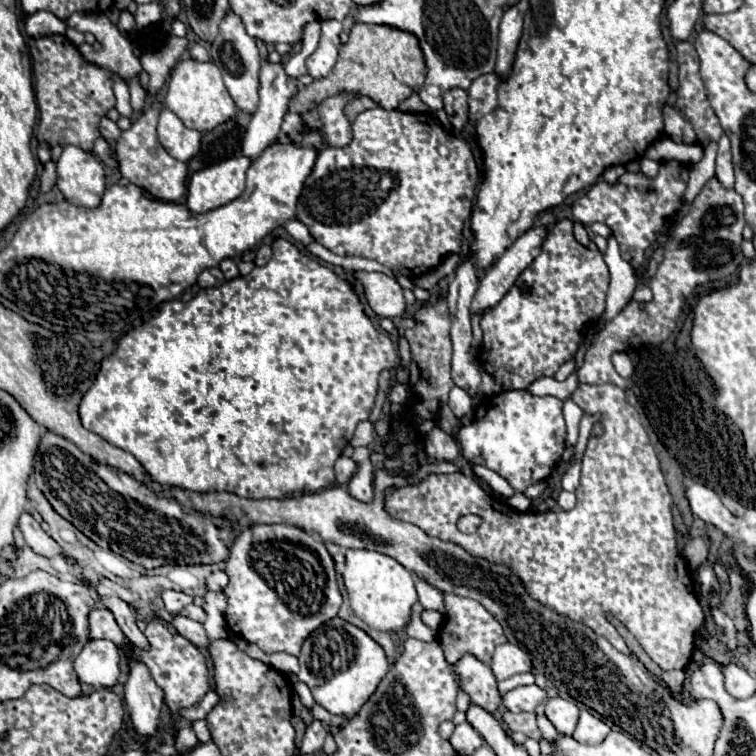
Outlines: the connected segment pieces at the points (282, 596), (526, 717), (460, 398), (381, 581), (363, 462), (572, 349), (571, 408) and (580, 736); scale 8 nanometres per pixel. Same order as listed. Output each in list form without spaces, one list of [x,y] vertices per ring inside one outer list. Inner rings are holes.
[[[258,524],[238,534],[230,546],[230,556],[226,560],[226,574],[230,584],[224,588],[228,596],[226,624],[228,630],[246,642],[256,644],[266,654],[286,652],[292,656],[300,654],[302,642],[324,622],[332,620],[338,614],[342,596],[336,584],[334,560],[324,548],[324,542],[308,536],[302,528],[288,524]]]
[[[504,712],[504,722],[510,730],[520,730],[524,732],[528,738],[540,740],[540,730],[536,726],[534,720],[534,712],[520,712],[520,714],[512,714],[512,712]]]
[[[454,386],[454,388],[450,390],[448,406],[452,408],[452,412],[454,412],[458,418],[462,418],[462,416],[466,416],[466,414],[470,414],[470,412],[474,410],[474,404],[472,404],[472,398],[468,396],[468,392],[462,390],[462,388],[458,388],[458,386]]]
[[[348,550],[346,552],[346,570],[344,584],[350,596],[352,610],[360,616],[370,628],[380,632],[400,632],[408,626],[412,604],[418,600],[412,574],[398,564],[394,558],[370,552],[370,550]]]
[[[354,448],[352,460],[358,462],[358,472],[348,482],[348,492],[360,502],[374,500],[374,470],[370,464],[368,448]]]
[[[560,220],[558,224],[554,224],[542,244],[542,254],[518,276],[518,280],[514,282],[514,286],[508,290],[508,296],[504,296],[494,308],[490,308],[488,312],[482,314],[482,320],[480,320],[480,326],[482,326],[482,332],[484,332],[484,340],[482,340],[482,346],[480,346],[480,364],[482,368],[492,376],[492,380],[502,388],[502,390],[526,390],[534,380],[542,378],[542,376],[554,376],[556,370],[576,354],[582,338],[586,336],[588,328],[592,326],[592,322],[596,322],[596,318],[600,316],[600,310],[604,310],[604,298],[606,298],[606,290],[608,290],[608,266],[604,264],[604,258],[600,252],[592,252],[588,250],[586,246],[578,244],[572,236],[572,222],[570,220]]]
[[[566,400],[564,402],[564,420],[566,420],[566,426],[568,426],[568,434],[566,434],[566,444],[574,446],[576,440],[578,440],[578,426],[580,426],[580,420],[584,416],[582,408],[576,406],[572,400]]]
[[[582,710],[572,738],[580,744],[600,744],[608,736],[608,732],[610,726],[606,726],[600,718],[592,716],[588,710]]]

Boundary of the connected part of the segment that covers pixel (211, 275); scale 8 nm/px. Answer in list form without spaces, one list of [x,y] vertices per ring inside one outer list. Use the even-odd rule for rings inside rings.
[[[208,268],[208,270],[204,270],[200,276],[198,276],[198,286],[202,286],[202,288],[210,288],[210,286],[220,286],[220,284],[224,284],[226,280],[224,280],[224,276],[222,276],[222,272],[218,270],[218,268]]]

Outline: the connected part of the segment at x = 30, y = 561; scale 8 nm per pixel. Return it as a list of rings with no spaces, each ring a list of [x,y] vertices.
[[[24,546],[20,550],[20,556],[12,562],[12,566],[14,566],[18,578],[30,574],[32,570],[46,570],[46,572],[52,570],[50,564],[48,564],[48,560],[44,556],[40,556],[40,554],[36,554],[30,546]]]

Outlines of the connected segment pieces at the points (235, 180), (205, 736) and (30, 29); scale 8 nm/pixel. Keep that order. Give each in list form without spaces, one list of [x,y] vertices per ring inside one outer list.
[[[236,156],[194,172],[188,182],[186,206],[194,214],[202,214],[236,200],[246,188],[246,170],[250,164],[252,158]]]
[[[198,720],[198,722],[192,724],[192,730],[196,732],[196,736],[198,736],[200,742],[208,742],[208,740],[212,740],[212,732],[210,732],[210,728],[208,728],[208,722]]]
[[[36,12],[26,18],[26,34],[32,38],[38,36],[50,36],[50,34],[64,34],[66,22],[60,22],[54,14],[48,12]]]

